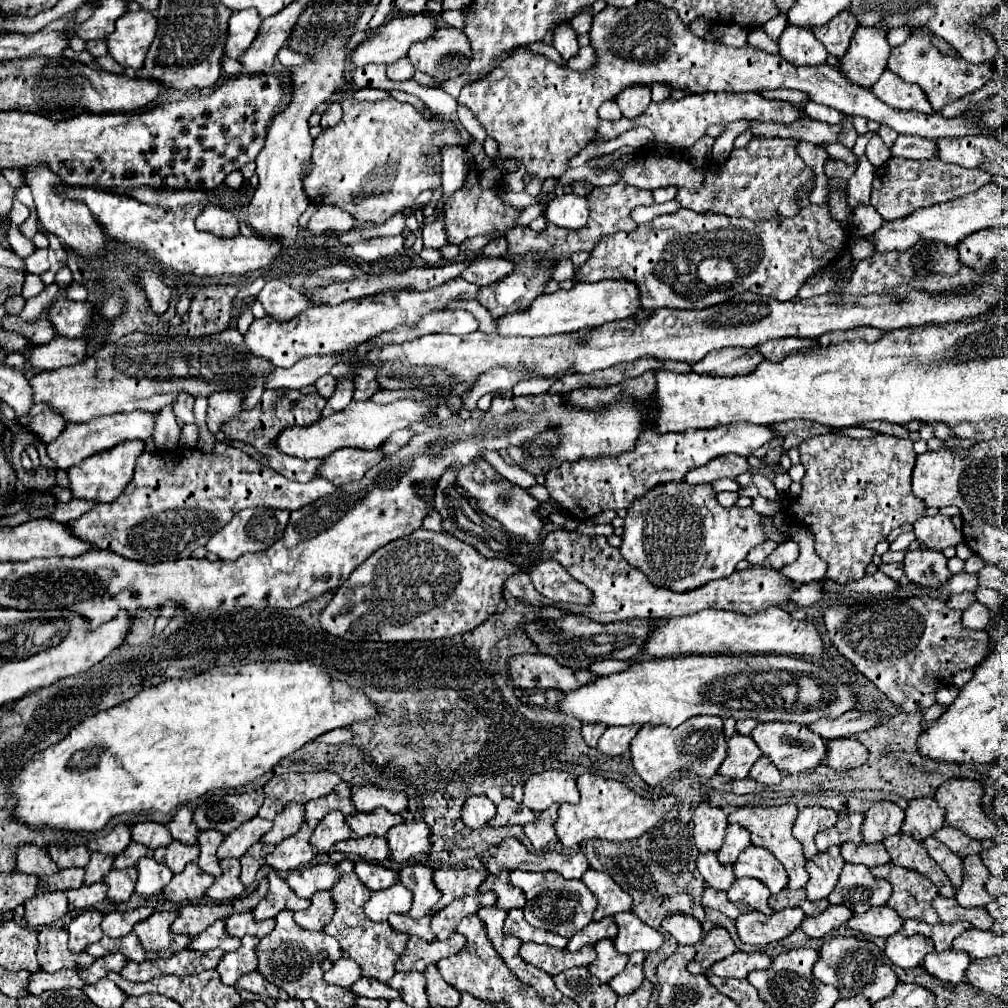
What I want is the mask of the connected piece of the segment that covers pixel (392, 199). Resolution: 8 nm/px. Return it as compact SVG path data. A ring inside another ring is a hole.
M344 98L342 100L342 108L344 108L344 116L342 120L334 126L334 128L326 128L316 140L314 140L314 150L312 150L312 168L308 170L308 176L304 176L304 190L306 190L306 196L310 198L310 202L314 204L328 204L328 206L338 206L340 210L344 210L346 214L350 214L354 220L356 220L356 226L354 228L362 228L364 224L372 222L372 224L384 224L388 218L392 218L396 212L404 210L404 208L410 208L416 200L416 196L420 192L424 192L426 188L432 188L436 190L440 186L440 152L438 148L442 144L458 144L460 138L458 138L458 132L456 128L450 124L450 122L440 122L440 120L426 120L412 104L406 104L406 102L398 102L394 98L388 98L388 100L380 100L380 102L360 102L356 98Z

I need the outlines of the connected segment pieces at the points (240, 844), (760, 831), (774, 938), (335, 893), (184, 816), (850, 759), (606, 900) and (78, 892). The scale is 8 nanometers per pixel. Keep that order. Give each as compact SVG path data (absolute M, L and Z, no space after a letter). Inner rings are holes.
M260 816L248 820L248 824L242 824L240 828L236 828L236 832L230 832L218 846L218 858L242 858L244 852L254 846L270 828L272 822Z
M784 804L784 806L770 806L770 808L750 808L750 806L744 806L744 808L734 810L728 816L728 822L736 822L736 824L740 824L740 826L750 830L754 846L766 848L768 852L772 852L776 856L776 860L780 860L780 864L786 868L788 878L790 878L788 886L786 886L788 890L800 890L808 882L808 872L804 870L806 858L802 854L802 846L792 836L792 824L796 820L796 814L798 814L798 808L794 804Z
M784 908L784 912L774 912L772 916L754 910L736 920L736 930L744 944L766 946L790 936L800 926L802 918L804 912L800 908Z
M342 860L338 864L338 872L340 872L340 880L330 890L336 912L330 924L324 926L324 932L334 936L340 942L344 956L352 958L360 966L364 978L376 978L378 982L390 982L390 978L396 974L394 962L400 958L400 952L404 952L408 936L394 932L388 922L372 922L364 916L364 904L370 898L370 890L356 876L352 860Z
M182 806L176 816L168 824L172 838L180 840L182 844L196 844L198 842L198 832L200 828L192 820L192 810L188 806Z
M840 738L828 742L830 754L828 760L824 762L826 766L838 768L838 770L852 770L858 768L868 760L868 748L860 744L856 738Z
M588 870L582 876L582 882L590 888L590 892L598 898L598 908L594 912L594 920L602 920L604 916L614 916L618 912L628 912L632 906L632 898L614 884L614 880L606 872Z
M96 882L92 886L80 886L76 890L68 890L68 900L76 910L86 910L86 908L94 908L96 904L100 904L106 898L106 884L104 882Z

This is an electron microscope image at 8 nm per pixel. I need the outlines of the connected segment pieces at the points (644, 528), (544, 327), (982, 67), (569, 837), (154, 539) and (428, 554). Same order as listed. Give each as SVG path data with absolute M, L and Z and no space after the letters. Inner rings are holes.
M686 482L660 484L652 488L646 496L632 502L628 516L624 518L624 536L620 552L632 568L638 568L648 576L658 588L668 588L672 592L688 592L700 588L710 580L726 578L736 570L736 564L746 558L750 548L758 546L766 534L760 530L760 514L752 508L724 508L716 502L716 494L710 484L692 486Z
M602 280L602 282L578 282L574 284L572 290L558 290L554 294L542 294L538 296L530 308L524 312L508 314L498 320L498 332L502 336L528 336L528 338L538 338L538 336L554 336L554 334L564 334L564 332L578 332L578 330L588 330L588 328L598 328L608 322L624 320L634 316L638 310L642 310L640 304L640 292L636 292L636 284L628 280Z
M912 30L912 34L908 36L908 40L894 48L890 52L890 58L888 58L888 70L892 70L894 74L898 74L902 80L906 82L912 82L912 84L918 84L934 110L940 110L944 108L946 104L966 96L966 94L972 94L974 90L982 88L992 76L992 68L988 64L970 64L962 58L952 58L952 56L944 56L940 54L928 40L932 32L930 30Z
M582 774L582 776L578 776L576 782L578 782L578 790L580 790L580 802L562 804L558 810L556 826L554 826L558 840L566 848L572 848L574 844L580 844L580 842L592 840L592 838L612 840L612 842L636 840L644 832L654 828L674 806L674 796L646 800L646 798L634 794L622 782L606 780L606 778L594 776L594 774Z
M188 446L156 454L144 450L136 460L132 480L116 502L96 504L90 512L68 524L78 538L102 550L158 564L188 558L216 530L228 524L232 514L244 508L266 506L292 512L332 492L336 492L336 486L328 484L328 480L314 478L306 484L288 480L280 472L260 466L258 460L234 446L228 446L224 454L206 454Z
M420 528L420 532L412 532L412 536L394 540L392 544L388 544L388 548L380 548L380 552L368 556L368 560L360 564L356 572L352 572L348 584L342 584L334 592L334 598L320 614L320 626L332 636L350 638L350 640L360 638L360 640L382 640L382 642L412 642L412 640L436 640L436 638L456 636L476 628L490 614L498 610L498 604L502 602L502 584L514 570L516 568L510 562L488 560L480 556L476 548L460 542L450 534L444 532L438 534ZM414 602L418 604L430 602L430 608L426 606L426 610L422 610L420 606L420 614L414 614L410 612L408 606Z

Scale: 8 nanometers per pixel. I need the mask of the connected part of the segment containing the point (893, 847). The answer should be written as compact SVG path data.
M896 834L896 836L890 836L886 838L884 842L884 848L888 850L892 862L896 866L902 866L902 868L908 868L908 870L914 870L914 872L920 872L922 876L930 878L938 892L944 894L944 898L954 898L956 890L954 886L950 884L948 876L944 874L944 870L930 858L930 854L926 852L926 848L916 842L914 838L906 836L906 834Z

